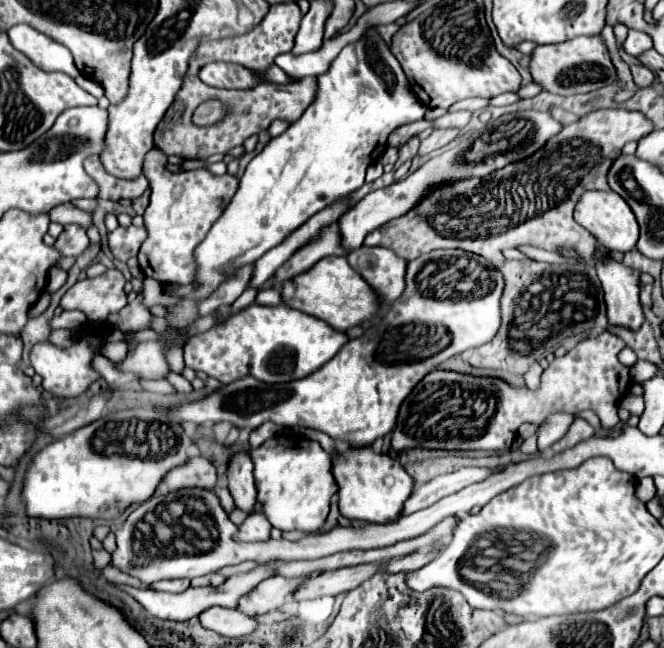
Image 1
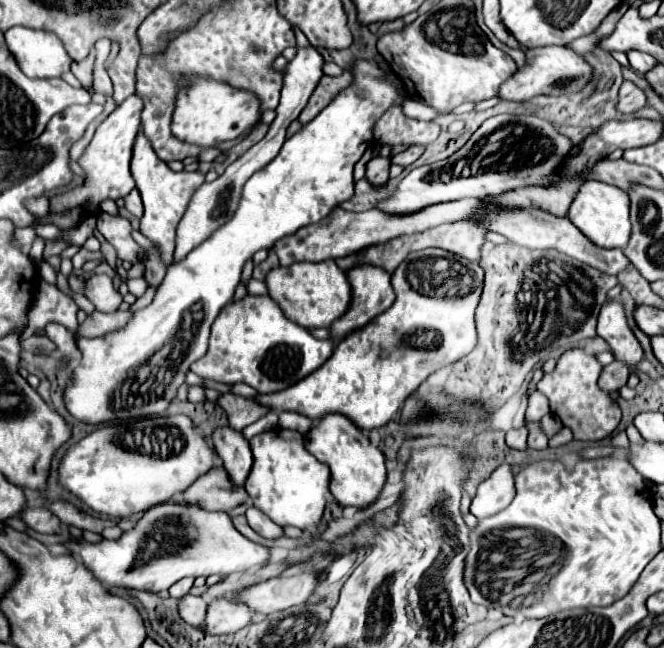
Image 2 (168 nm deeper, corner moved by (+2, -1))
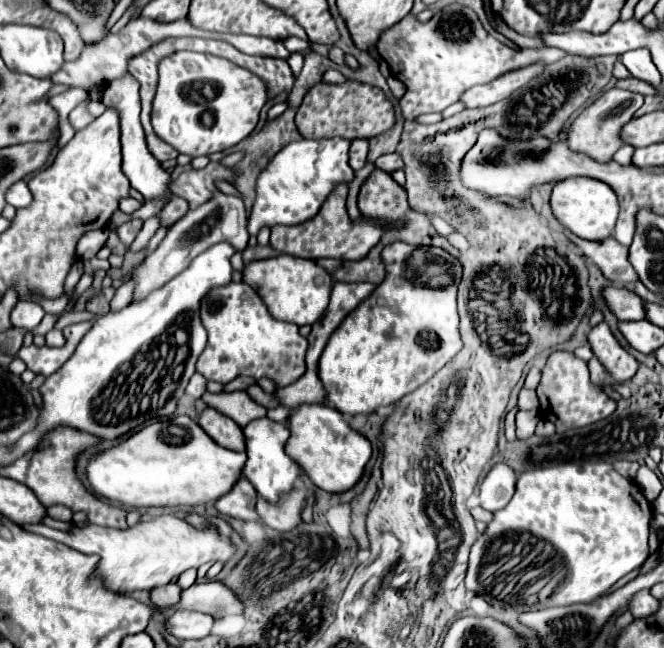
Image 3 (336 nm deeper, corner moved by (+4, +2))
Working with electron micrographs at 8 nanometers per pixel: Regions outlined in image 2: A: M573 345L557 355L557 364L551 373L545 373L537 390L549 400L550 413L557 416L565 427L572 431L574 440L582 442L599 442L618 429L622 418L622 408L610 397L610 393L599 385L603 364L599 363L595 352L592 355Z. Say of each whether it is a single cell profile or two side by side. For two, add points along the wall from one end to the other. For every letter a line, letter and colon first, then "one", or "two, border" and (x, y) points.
A: one

